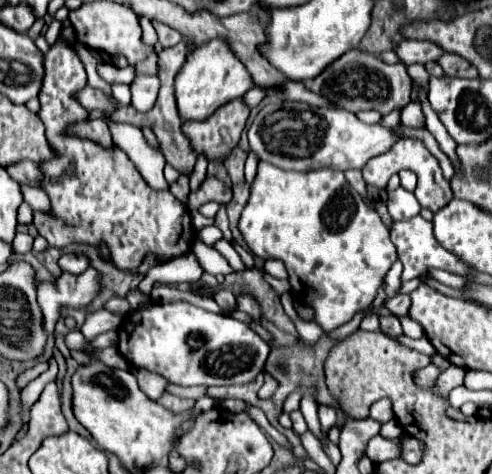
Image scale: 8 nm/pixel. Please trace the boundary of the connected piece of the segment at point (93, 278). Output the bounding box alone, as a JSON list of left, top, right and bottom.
[38,268,102,336]

